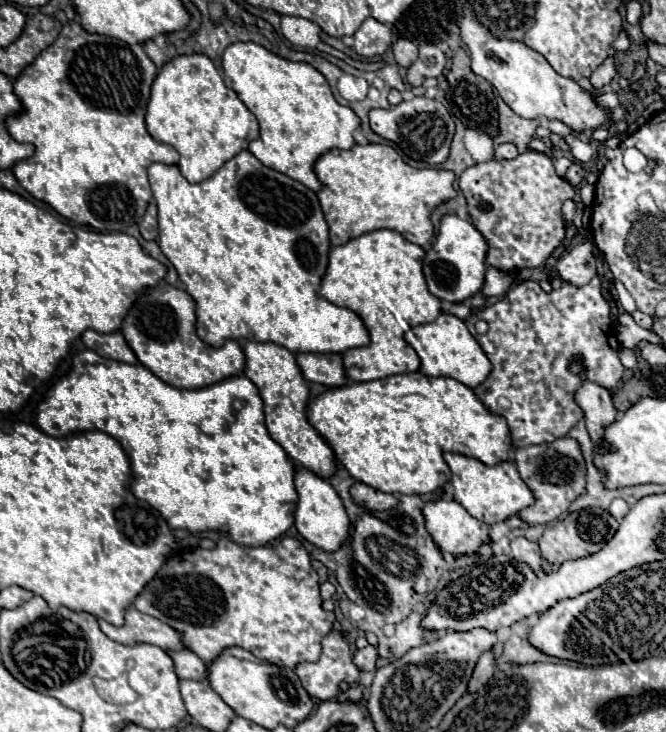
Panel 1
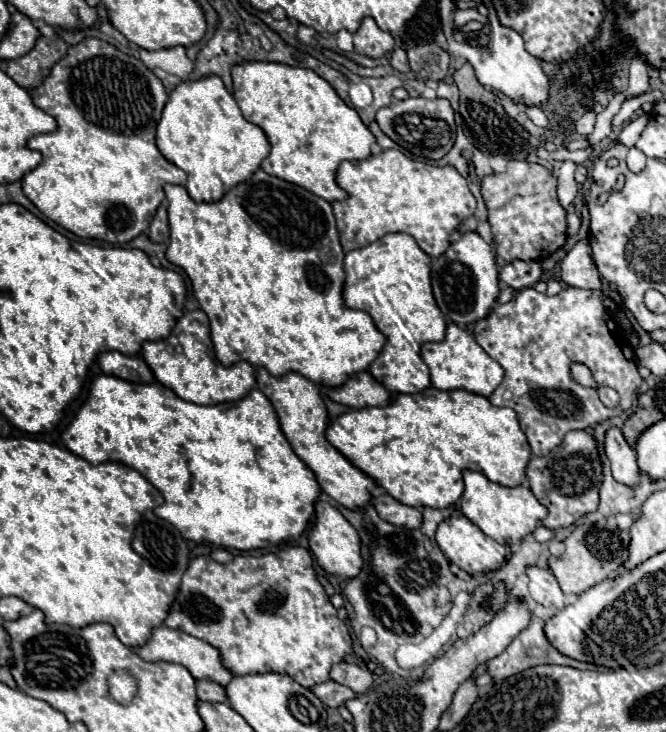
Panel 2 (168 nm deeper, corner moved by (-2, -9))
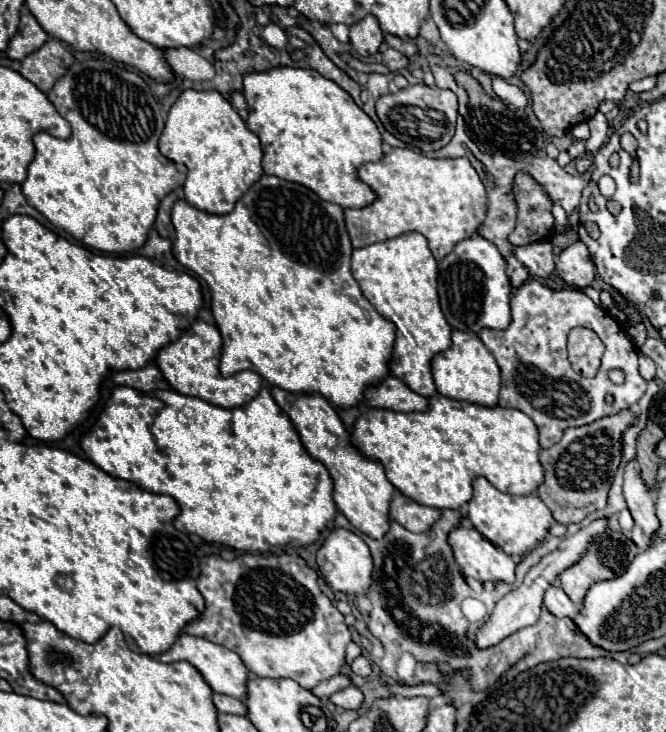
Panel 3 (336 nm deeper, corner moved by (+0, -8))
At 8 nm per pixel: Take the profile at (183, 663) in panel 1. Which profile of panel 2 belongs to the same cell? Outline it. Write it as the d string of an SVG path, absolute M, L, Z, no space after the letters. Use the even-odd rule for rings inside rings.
M196 679L196 693L198 693L198 699L202 699L202 701L212 701L212 703L226 701L224 687L210 679Z

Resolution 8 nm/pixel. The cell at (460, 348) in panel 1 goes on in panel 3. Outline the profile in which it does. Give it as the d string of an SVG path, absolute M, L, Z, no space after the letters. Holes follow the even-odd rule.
M452 332L452 346L446 352L440 352L432 360L432 374L436 388L442 396L478 404L492 408L498 404L498 392L500 392L500 368L494 360L494 356L484 348L482 340L476 334Z

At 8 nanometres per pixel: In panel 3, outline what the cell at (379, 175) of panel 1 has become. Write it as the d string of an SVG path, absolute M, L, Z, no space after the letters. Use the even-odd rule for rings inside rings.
M394 148L380 162L364 164L358 170L358 176L378 194L378 198L366 208L344 210L346 228L348 228L348 234L350 234L354 248L384 242L384 240L396 238L400 234L406 234L406 232L420 232L428 238L430 250L432 250L434 258L440 262L446 254L450 254L450 250L458 242L462 242L468 236L474 236L486 218L486 202L488 202L486 188L484 188L478 172L472 168L468 158L438 160L438 158L428 158L424 154L418 154L410 148Z

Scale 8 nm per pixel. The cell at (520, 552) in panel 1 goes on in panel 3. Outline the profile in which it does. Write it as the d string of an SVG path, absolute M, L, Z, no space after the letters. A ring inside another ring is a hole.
M552 586L546 592L544 606L558 618L574 618L578 614L578 606L572 604L572 600L566 596L566 592L560 586Z

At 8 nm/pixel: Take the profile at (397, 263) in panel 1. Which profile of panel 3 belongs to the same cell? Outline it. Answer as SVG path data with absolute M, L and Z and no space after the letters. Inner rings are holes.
M408 232L402 236L396 236L386 242L376 242L366 248L356 248L352 252L352 274L356 282L360 284L362 294L372 302L372 306L388 320L396 324L396 344L394 344L394 358L390 360L390 372L400 378L404 384L408 384L416 394L420 396L434 396L436 386L432 380L432 358L438 352L444 352L448 348L446 340L450 340L452 328L446 322L440 302L438 302L438 264L428 248L428 240L418 232Z

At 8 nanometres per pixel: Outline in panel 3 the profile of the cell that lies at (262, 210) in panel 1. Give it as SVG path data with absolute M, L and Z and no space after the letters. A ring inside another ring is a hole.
M262 176L236 204L236 208L230 214L216 216L216 214L206 214L202 210L196 210L190 206L186 200L178 200L172 210L172 224L176 228L176 240L174 240L174 258L190 268L194 274L204 278L210 286L212 292L212 314L216 318L216 326L224 338L222 346L222 358L220 358L220 372L224 376L232 376L242 370L254 370L260 374L272 388L282 388L286 392L298 394L298 392L316 392L322 394L330 404L338 408L352 408L364 402L364 390L370 386L378 386L382 378L390 374L390 358L394 350L394 338L396 338L396 326L388 318L380 316L374 306L364 298L358 282L354 280L350 272L350 254L352 254L352 244L350 236L346 232L344 224L344 212L340 206L322 200L316 196L310 188L294 182L280 180L276 176Z

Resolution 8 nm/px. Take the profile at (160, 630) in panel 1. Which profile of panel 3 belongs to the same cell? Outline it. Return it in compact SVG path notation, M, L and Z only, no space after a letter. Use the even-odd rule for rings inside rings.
M182 634L180 640L176 640L174 646L172 646L168 652L164 652L162 656L158 656L158 660L160 660L160 662L166 662L166 664L178 662L178 660L186 660L186 662L190 662L194 668L200 670L200 674L204 676L204 680L210 684L210 688L212 688L214 692L226 694L226 696L234 696L234 698L238 698L238 700L242 700L242 702L246 700L246 682L248 682L248 678L250 678L250 672L246 670L242 658L240 658L236 652L232 652L232 650L220 646L220 644L214 644L214 642L206 640L206 638Z

